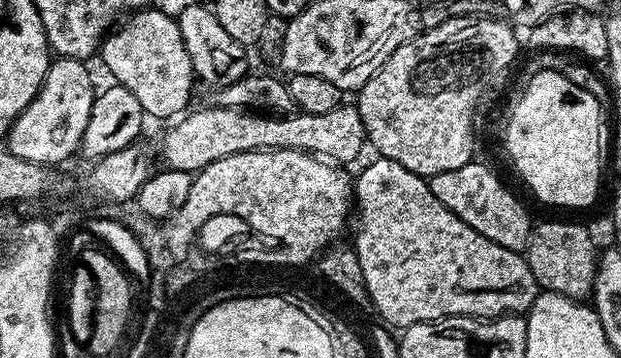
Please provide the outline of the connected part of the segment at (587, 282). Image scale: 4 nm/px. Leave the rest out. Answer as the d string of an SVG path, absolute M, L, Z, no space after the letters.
M545 220L529 234L529 245L523 253L531 274L535 274L538 289L558 292L572 300L584 301L592 293L597 278L598 249L593 249L593 240L581 224L569 220Z

